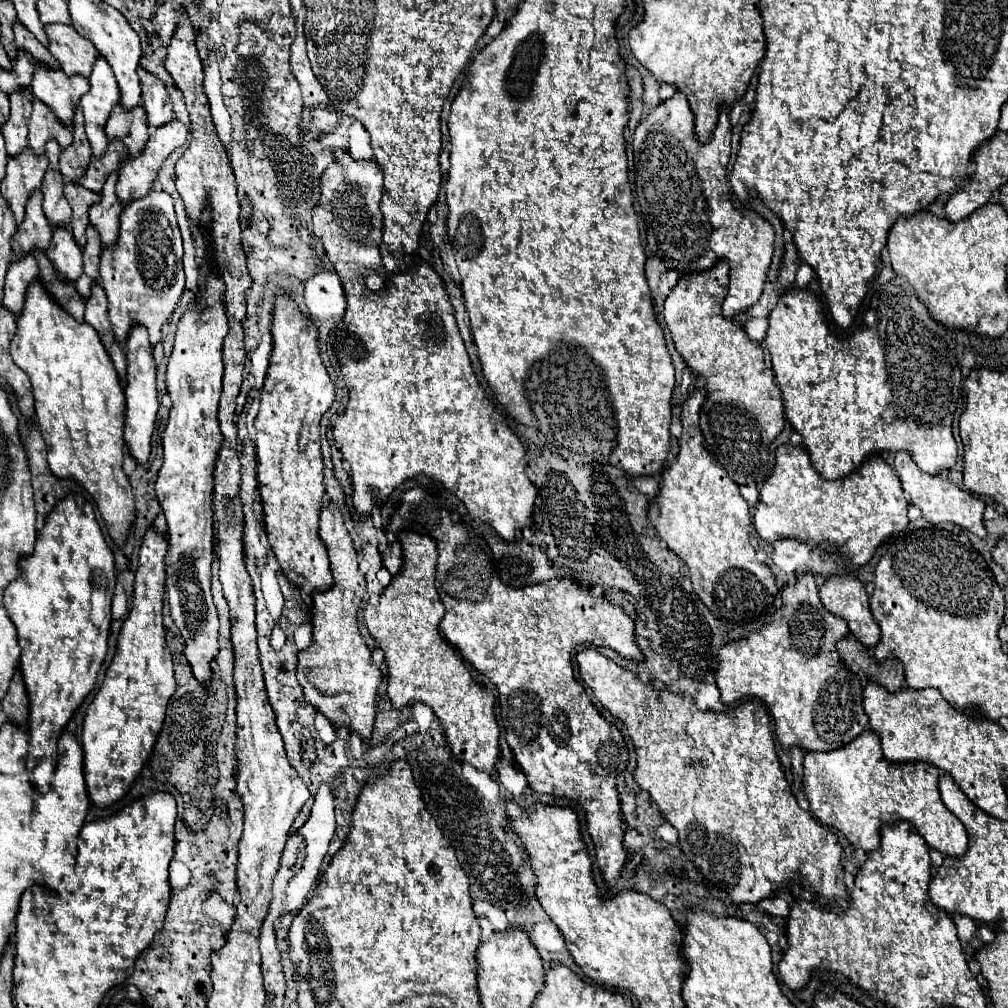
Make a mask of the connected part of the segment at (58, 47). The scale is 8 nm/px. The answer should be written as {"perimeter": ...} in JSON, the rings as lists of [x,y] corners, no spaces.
{"perimeter":[[[60,23],[46,25],[46,35],[50,39],[48,51],[56,57],[64,73],[90,77],[98,51],[92,43],[88,43],[88,39],[80,37],[72,25]]]}

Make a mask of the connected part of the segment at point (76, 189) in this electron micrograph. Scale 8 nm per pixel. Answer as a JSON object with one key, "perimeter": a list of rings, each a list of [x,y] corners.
{"perimeter":[[[68,183],[64,187],[64,197],[68,199],[72,207],[72,221],[70,221],[70,231],[80,247],[86,245],[86,227],[88,227],[88,209],[92,203],[100,201],[98,193],[92,193],[84,189],[80,183]]]}

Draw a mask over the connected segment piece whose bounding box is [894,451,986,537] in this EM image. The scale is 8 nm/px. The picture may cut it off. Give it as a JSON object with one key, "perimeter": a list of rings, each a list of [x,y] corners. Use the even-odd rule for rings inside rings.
{"perimeter":[[[896,451],[894,457],[894,469],[902,481],[902,489],[908,495],[908,499],[920,507],[922,515],[926,521],[930,521],[932,525],[940,523],[940,521],[948,521],[948,523],[956,523],[964,529],[968,529],[970,533],[978,535],[978,537],[986,537],[986,529],[984,529],[984,501],[968,491],[962,491],[956,483],[952,483],[950,479],[944,479],[940,475],[930,475],[918,469],[918,465],[912,461],[910,453],[904,451]]]}

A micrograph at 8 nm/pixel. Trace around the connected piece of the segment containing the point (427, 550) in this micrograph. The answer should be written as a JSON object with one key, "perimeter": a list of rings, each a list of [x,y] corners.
{"perimeter":[[[402,531],[400,543],[404,563],[398,575],[394,575],[384,589],[378,605],[364,607],[366,627],[386,655],[387,695],[396,709],[412,706],[416,701],[432,707],[444,727],[450,749],[460,761],[466,761],[488,775],[496,775],[494,765],[500,747],[498,723],[494,717],[494,693],[474,681],[466,663],[456,657],[458,651],[438,631],[440,619],[444,617],[444,605],[434,587],[434,569],[438,561],[436,541],[430,535]]]}

